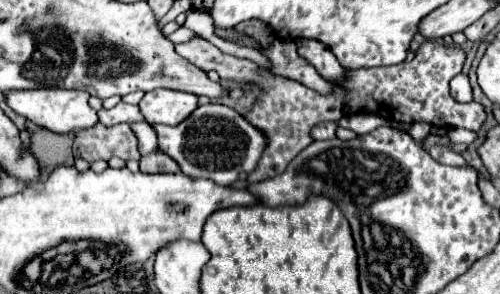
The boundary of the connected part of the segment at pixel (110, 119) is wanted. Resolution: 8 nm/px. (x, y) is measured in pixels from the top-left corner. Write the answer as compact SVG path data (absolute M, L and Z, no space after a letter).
M122 101L110 111L104 111L104 109L98 111L98 117L100 117L100 123L106 125L106 127L112 127L112 125L118 125L118 123L132 125L132 123L144 121L138 105L128 105L128 103L122 103Z

